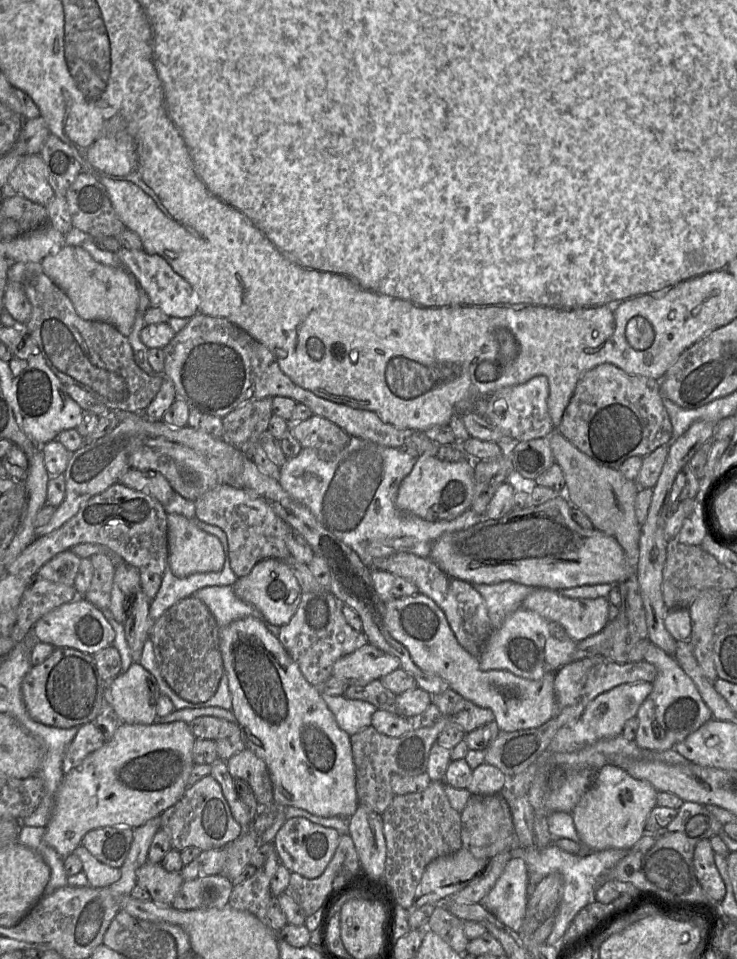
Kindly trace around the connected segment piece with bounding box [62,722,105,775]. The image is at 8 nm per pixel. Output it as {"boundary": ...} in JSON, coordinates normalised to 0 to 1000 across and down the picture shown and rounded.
{"boundary":[[[126,753],[109,757],[91,777],[85,788],[84,803],[87,808],[106,799],[121,786],[137,780],[141,775],[140,764]]]}

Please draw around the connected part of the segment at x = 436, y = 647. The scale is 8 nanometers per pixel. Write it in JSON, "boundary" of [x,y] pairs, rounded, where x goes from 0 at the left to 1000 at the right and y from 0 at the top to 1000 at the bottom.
{"boundary":[[[566,618],[524,627],[522,652],[529,662],[551,675],[570,698],[600,707],[626,727],[668,740],[678,762],[730,758],[754,745],[752,701],[739,703],[734,708],[719,709],[685,699],[655,700],[650,686],[623,672],[602,638],[578,620]]]}

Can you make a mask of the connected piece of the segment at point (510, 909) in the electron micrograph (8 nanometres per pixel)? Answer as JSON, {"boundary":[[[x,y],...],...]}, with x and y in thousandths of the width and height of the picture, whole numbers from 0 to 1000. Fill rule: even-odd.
{"boundary":[[[695,893],[665,930],[651,940],[684,965],[704,972],[716,942],[716,908],[708,895]]]}

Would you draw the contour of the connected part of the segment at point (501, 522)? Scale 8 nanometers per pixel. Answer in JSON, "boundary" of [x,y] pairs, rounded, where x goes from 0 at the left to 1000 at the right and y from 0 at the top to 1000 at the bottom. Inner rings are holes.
{"boundary":[[[765,515],[734,527],[693,533],[676,541],[658,541],[634,552],[601,557],[588,565],[582,583],[600,596],[639,609],[695,606],[726,613],[763,615],[791,610],[840,609],[863,602],[866,582],[855,582],[829,559],[806,551],[794,552],[777,543],[775,526]]]}

